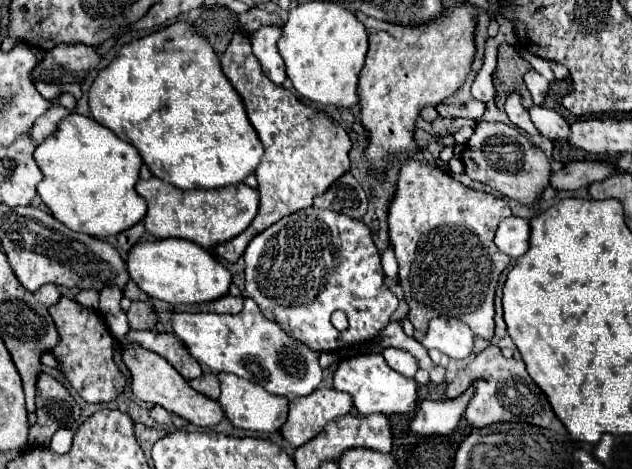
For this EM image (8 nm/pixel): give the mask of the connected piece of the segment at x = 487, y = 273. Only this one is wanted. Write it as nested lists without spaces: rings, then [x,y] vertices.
[[[414,158],[406,160],[400,168],[398,190],[390,204],[390,242],[394,246],[394,254],[398,260],[398,276],[400,286],[404,290],[404,298],[408,300],[414,328],[418,332],[426,332],[428,322],[436,316],[446,316],[448,312],[456,312],[456,318],[472,328],[472,332],[484,340],[494,336],[494,292],[496,282],[502,270],[510,264],[510,258],[504,256],[494,244],[494,232],[498,224],[508,218],[510,206],[488,192],[472,190],[458,180],[450,178],[440,168],[432,168],[430,164],[422,164]]]

